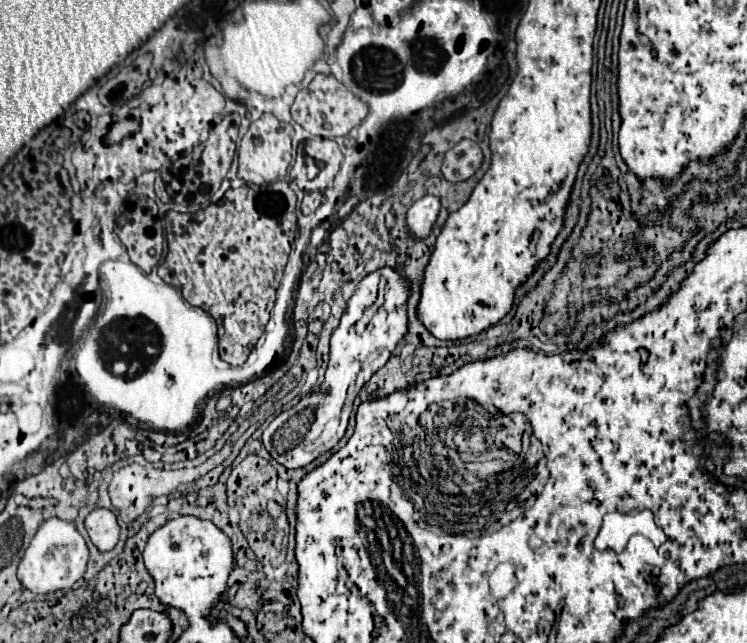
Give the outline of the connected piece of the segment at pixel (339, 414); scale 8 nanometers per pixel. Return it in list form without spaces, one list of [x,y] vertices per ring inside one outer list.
[[[383,268],[379,272],[367,274],[359,284],[355,294],[349,298],[347,308],[341,316],[339,326],[335,328],[335,332],[331,334],[331,350],[329,350],[329,362],[327,362],[327,372],[325,372],[325,380],[319,388],[319,392],[315,392],[313,396],[305,396],[299,402],[299,410],[285,410],[281,412],[263,432],[263,446],[267,448],[267,452],[285,468],[301,468],[307,466],[309,462],[313,462],[319,454],[331,450],[345,434],[347,430],[347,422],[353,410],[353,400],[357,398],[359,390],[363,388],[363,384],[389,360],[391,352],[395,350],[397,342],[405,336],[407,332],[407,298],[409,298],[409,288],[405,284],[405,280],[391,268]]]

